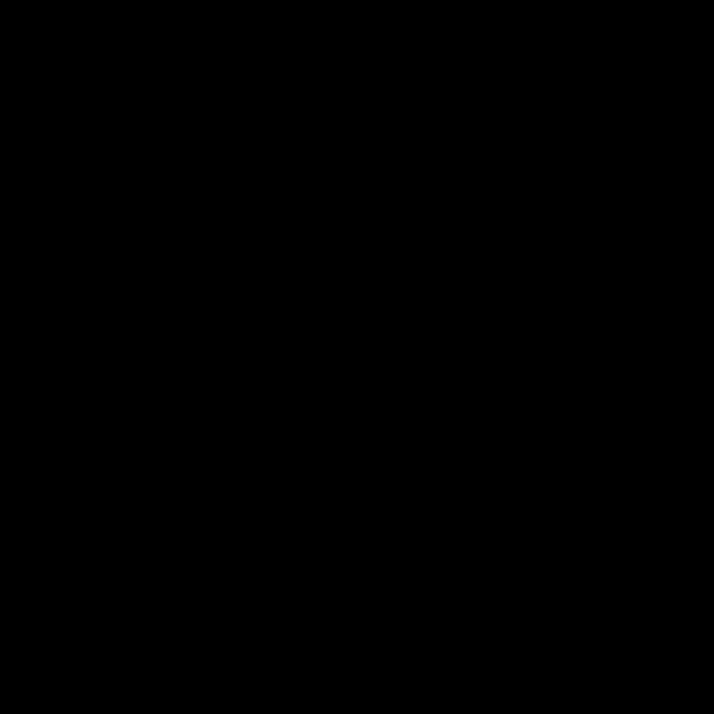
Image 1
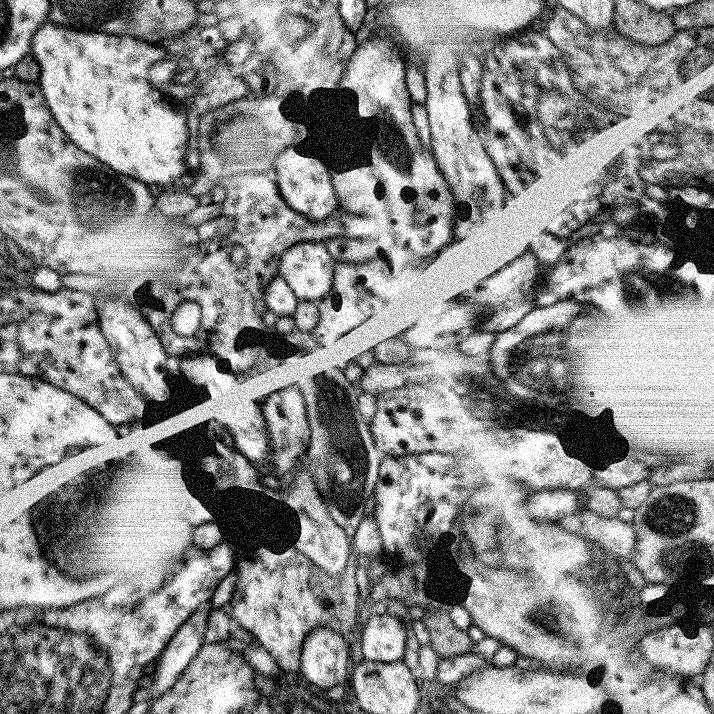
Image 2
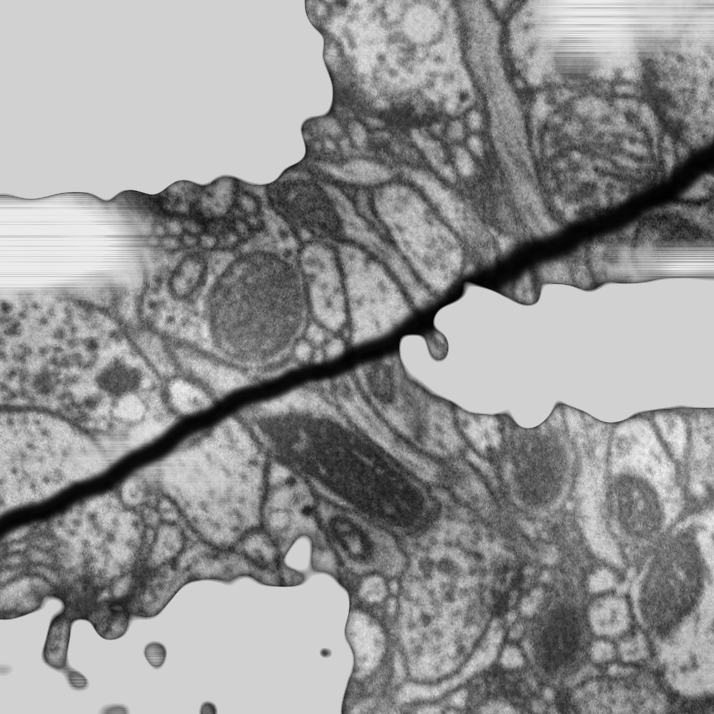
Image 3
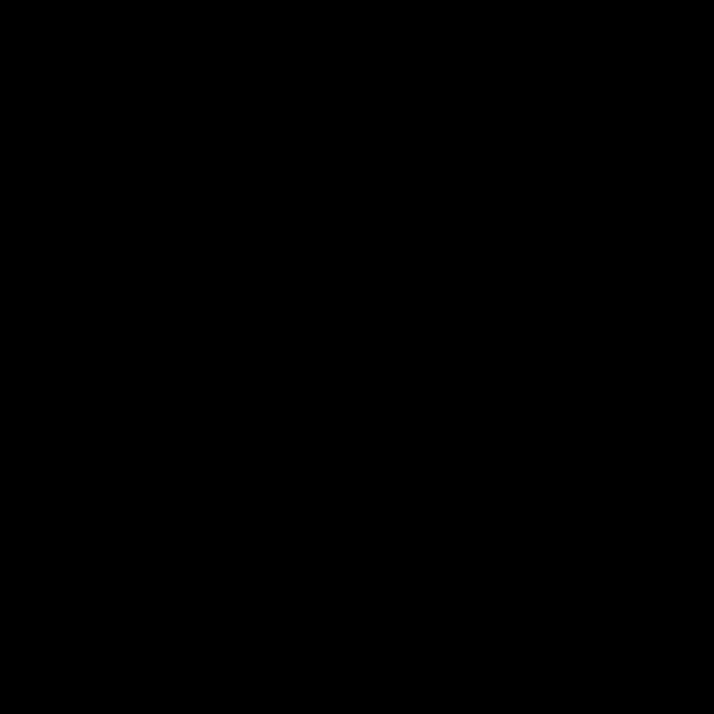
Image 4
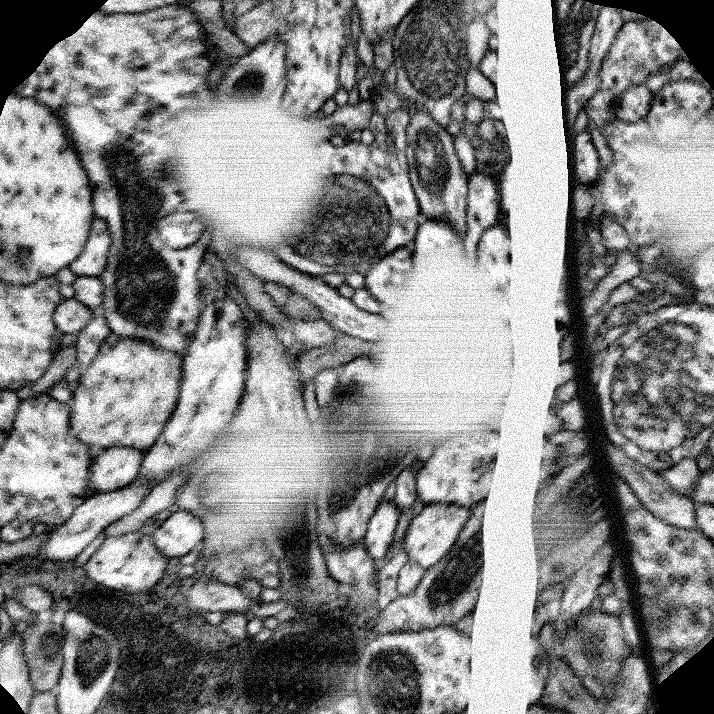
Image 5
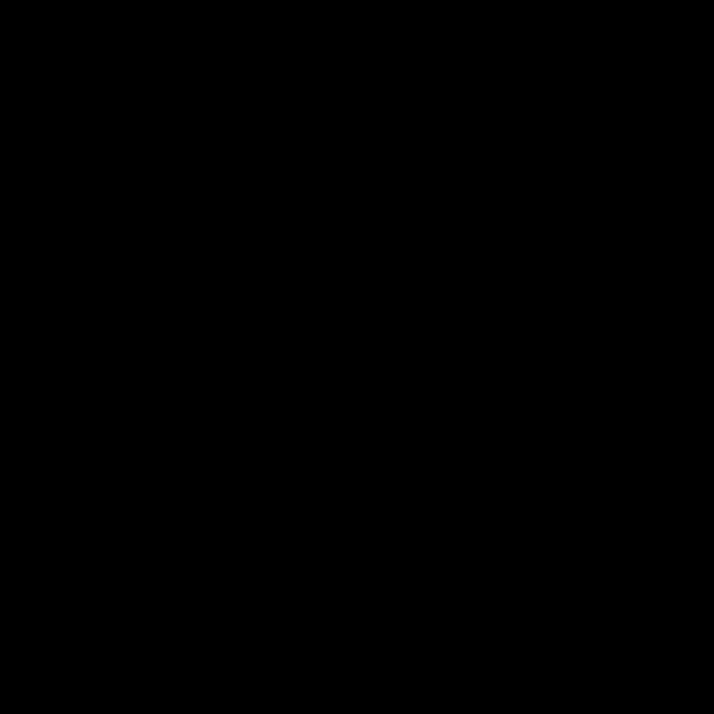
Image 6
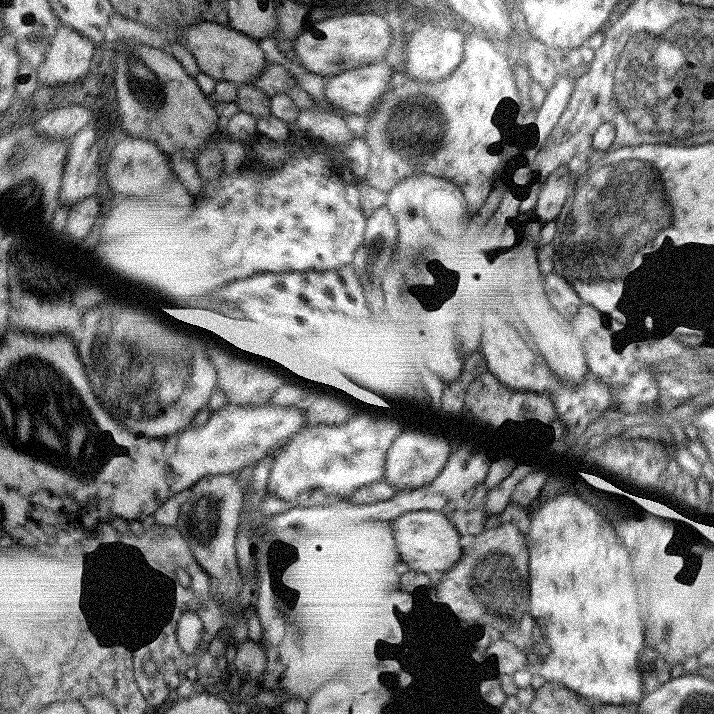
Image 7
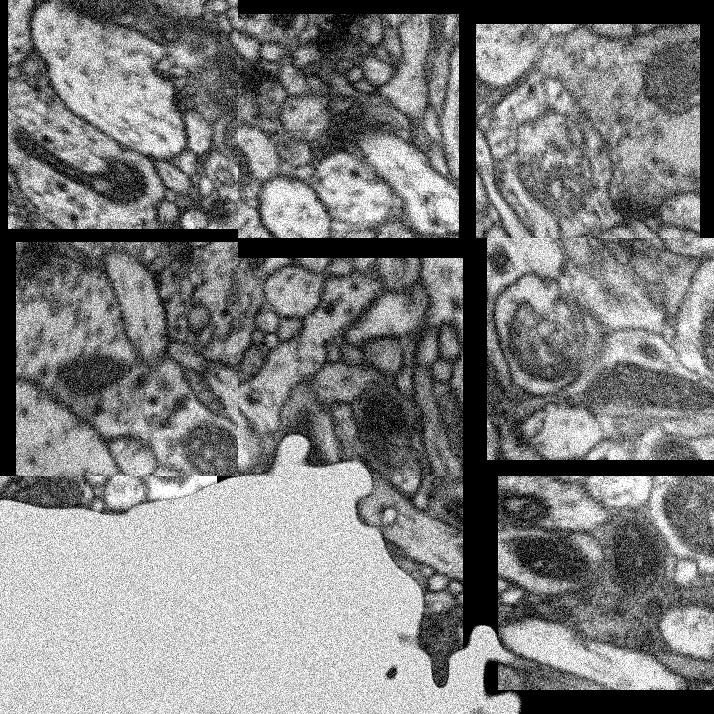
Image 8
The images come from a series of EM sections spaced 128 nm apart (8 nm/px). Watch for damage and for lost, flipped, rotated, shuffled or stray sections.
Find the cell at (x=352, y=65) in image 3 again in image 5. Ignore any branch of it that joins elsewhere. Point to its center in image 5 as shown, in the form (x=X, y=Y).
(x=642, y=194)

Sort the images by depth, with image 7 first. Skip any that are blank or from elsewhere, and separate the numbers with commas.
7, 2, 8, 5, 3

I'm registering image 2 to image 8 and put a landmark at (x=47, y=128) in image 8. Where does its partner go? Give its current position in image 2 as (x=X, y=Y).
(x=31, y=145)

